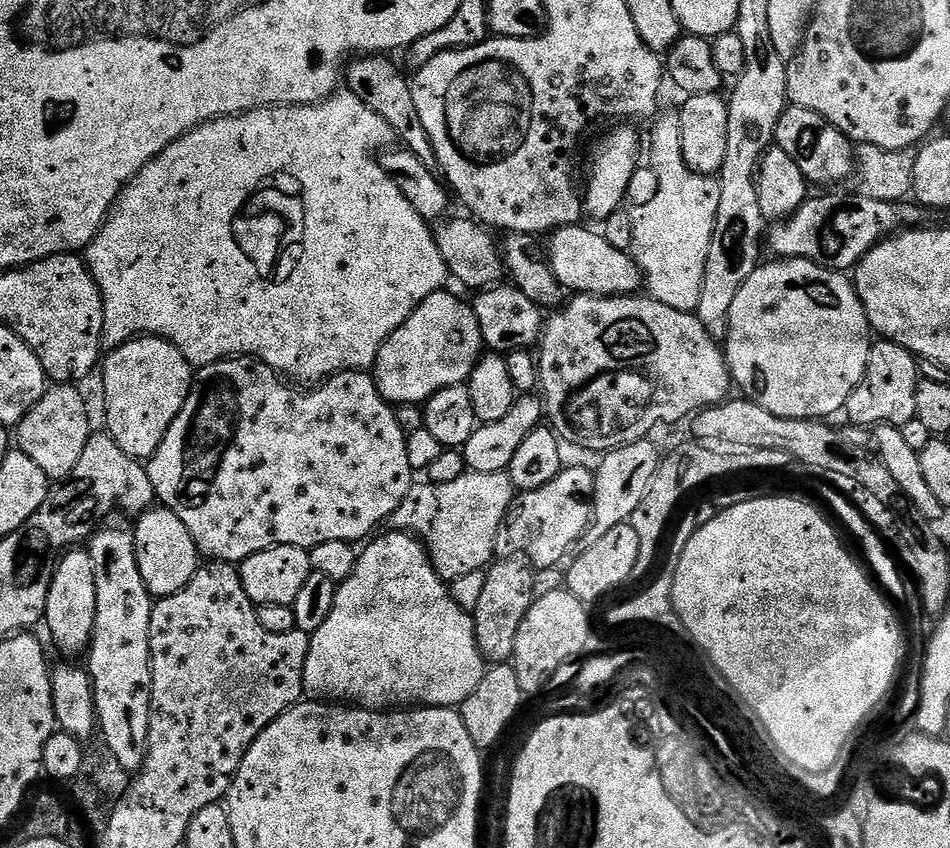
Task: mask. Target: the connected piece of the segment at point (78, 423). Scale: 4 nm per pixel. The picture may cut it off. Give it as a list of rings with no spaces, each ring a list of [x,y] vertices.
[[[70,384],[49,387],[43,398],[28,411],[26,418],[22,418],[22,422],[14,428],[15,447],[26,453],[52,482],[66,479],[74,466],[78,466],[82,450],[86,450],[90,435],[88,404],[80,390]]]

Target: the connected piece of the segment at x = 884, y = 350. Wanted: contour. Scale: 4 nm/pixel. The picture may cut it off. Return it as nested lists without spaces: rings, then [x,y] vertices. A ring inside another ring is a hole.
[[[877,339],[870,350],[866,374],[854,394],[850,394],[846,405],[849,425],[865,430],[878,424],[893,424],[895,428],[901,428],[906,422],[916,419],[914,394],[920,379],[917,357],[909,348],[898,346],[893,340]]]

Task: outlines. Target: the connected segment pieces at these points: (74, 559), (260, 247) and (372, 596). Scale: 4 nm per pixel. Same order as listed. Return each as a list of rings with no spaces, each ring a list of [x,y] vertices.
[[[77,546],[61,555],[50,582],[50,594],[46,598],[44,620],[57,650],[68,656],[76,656],[81,651],[81,655],[91,645],[95,613],[94,562],[87,550]]]
[[[337,90],[327,100],[320,100],[317,104],[273,104],[270,108],[256,108],[253,112],[241,112],[239,116],[217,116],[215,120],[207,120],[205,124],[191,128],[185,136],[178,138],[170,146],[166,146],[166,150],[162,150],[129,184],[124,186],[118,194],[118,198],[112,203],[104,225],[100,227],[96,237],[88,243],[86,263],[102,294],[102,302],[104,303],[105,345],[109,349],[114,349],[120,344],[125,344],[127,340],[135,340],[137,336],[157,336],[171,342],[180,351],[182,358],[186,358],[186,362],[192,365],[193,369],[205,368],[207,364],[213,364],[219,360],[230,360],[237,356],[251,356],[252,359],[261,360],[263,364],[280,373],[281,377],[292,382],[297,382],[296,380],[323,382],[338,372],[371,369],[376,363],[386,338],[390,338],[390,334],[394,334],[394,330],[398,330],[398,326],[402,326],[402,322],[406,322],[406,318],[410,318],[412,311],[422,302],[426,302],[426,298],[430,298],[430,294],[441,291],[447,285],[444,283],[449,283],[450,280],[446,262],[442,262],[442,254],[438,254],[436,237],[429,221],[420,217],[418,210],[414,210],[414,206],[410,206],[410,202],[406,202],[402,190],[398,190],[398,186],[394,186],[390,174],[386,174],[386,170],[382,170],[380,161],[376,157],[377,153],[387,149],[393,140],[392,127],[378,114],[374,114],[374,110],[370,110],[370,106],[366,106],[366,102],[362,102],[362,98],[358,98],[347,90]]]
[[[388,530],[385,536],[377,535],[371,542],[363,545],[362,551],[356,557],[356,565],[352,576],[339,584],[334,598],[334,610],[326,617],[326,622],[318,626],[318,630],[311,633],[306,654],[306,666],[304,667],[304,691],[323,698],[328,702],[351,702],[353,705],[369,710],[392,710],[397,706],[404,706],[407,700],[416,706],[431,706],[433,708],[452,708],[463,705],[470,694],[482,682],[486,671],[484,655],[478,650],[478,642],[474,634],[474,622],[470,612],[463,609],[451,596],[449,585],[437,574],[432,565],[424,545],[407,530]]]

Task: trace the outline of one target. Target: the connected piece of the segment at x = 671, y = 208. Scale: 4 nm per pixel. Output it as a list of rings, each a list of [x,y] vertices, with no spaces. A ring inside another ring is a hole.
[[[679,111],[662,116],[652,128],[652,141],[646,144],[647,163],[658,176],[658,194],[647,204],[631,209],[634,242],[630,255],[640,268],[643,287],[651,299],[674,310],[695,313],[702,298],[706,258],[714,238],[718,202],[722,199],[720,182],[716,176],[698,174],[686,166],[686,158],[682,158]]]

